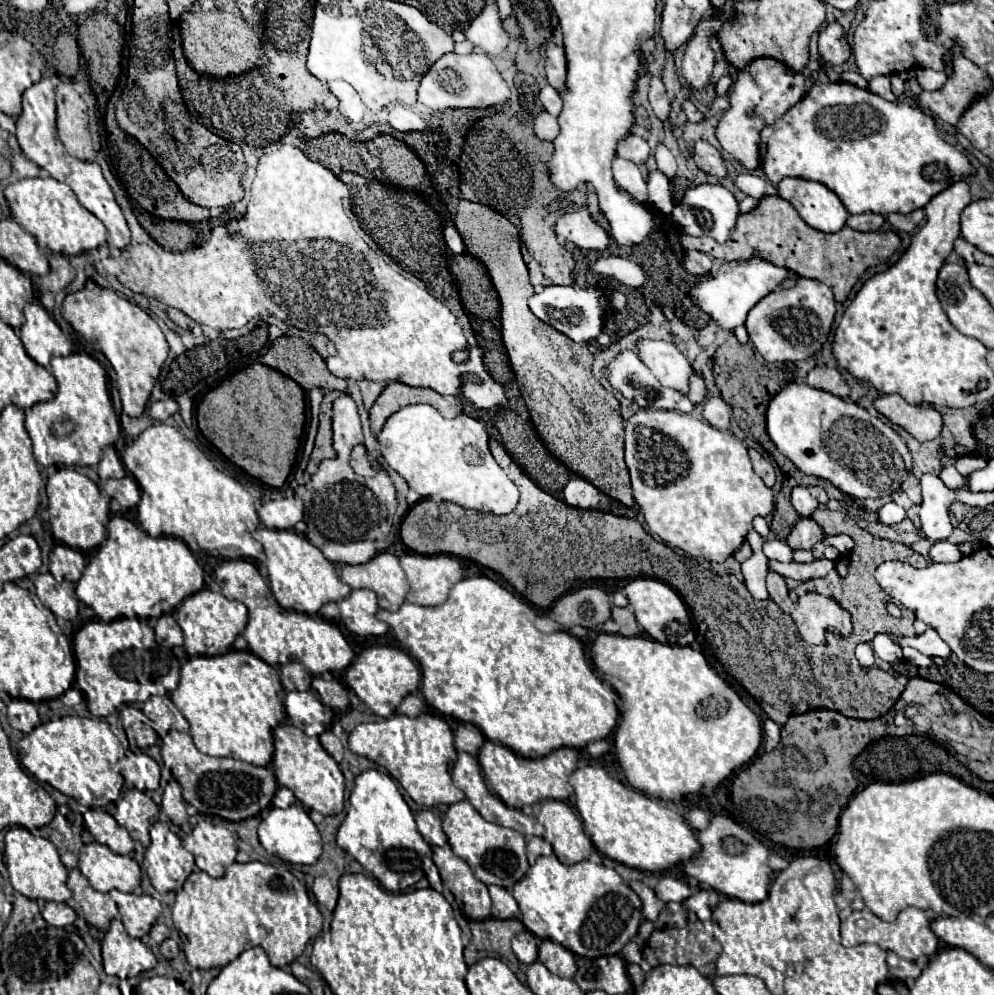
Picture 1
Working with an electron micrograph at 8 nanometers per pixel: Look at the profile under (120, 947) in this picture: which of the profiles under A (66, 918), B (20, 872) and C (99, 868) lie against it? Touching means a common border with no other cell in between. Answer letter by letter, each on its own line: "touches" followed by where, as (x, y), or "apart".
A: apart
B: apart
C: apart

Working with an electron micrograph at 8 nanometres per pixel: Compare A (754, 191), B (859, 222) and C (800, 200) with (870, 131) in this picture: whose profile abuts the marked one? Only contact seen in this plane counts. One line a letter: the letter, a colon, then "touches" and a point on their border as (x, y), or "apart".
A: touches (770, 181)
B: touches (869, 212)
C: touches (823, 184)

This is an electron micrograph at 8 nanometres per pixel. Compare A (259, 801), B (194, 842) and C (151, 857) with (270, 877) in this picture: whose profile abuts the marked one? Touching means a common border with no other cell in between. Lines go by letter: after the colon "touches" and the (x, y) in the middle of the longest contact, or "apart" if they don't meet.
A: apart
B: touches (214, 876)
C: touches (185, 880)

